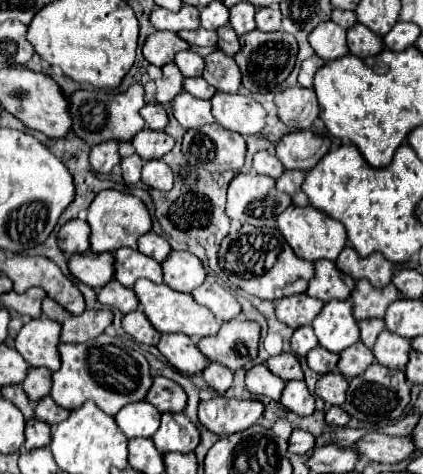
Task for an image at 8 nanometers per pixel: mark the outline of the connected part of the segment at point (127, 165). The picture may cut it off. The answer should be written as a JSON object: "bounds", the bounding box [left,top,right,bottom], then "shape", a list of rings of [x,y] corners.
{"bounds":[121,153,143,183],"shape":[[[135,153],[131,157],[121,159],[121,169],[123,169],[123,181],[125,183],[137,183],[141,179],[141,167],[143,167],[143,159]]]}

